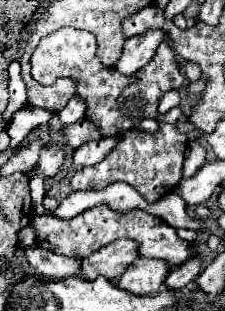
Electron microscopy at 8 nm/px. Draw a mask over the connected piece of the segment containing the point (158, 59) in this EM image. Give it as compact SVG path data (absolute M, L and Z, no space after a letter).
M62 27L58 31L50 33L48 37L44 37L38 43L30 63L32 63L32 77L42 85L50 85L58 77L74 77L78 81L78 85L76 85L78 95L88 105L86 117L94 119L94 123L98 123L98 127L102 127L104 137L112 137L118 131L128 131L146 117L152 117L152 119L158 117L158 103L164 97L164 93L168 93L172 89L180 89L186 83L186 79L176 63L176 55L166 41L158 47L154 59L146 67L142 67L138 73L134 73L134 77L126 79L124 75L118 75L118 71L106 69L98 61L96 39L92 33L78 31L72 27Z

